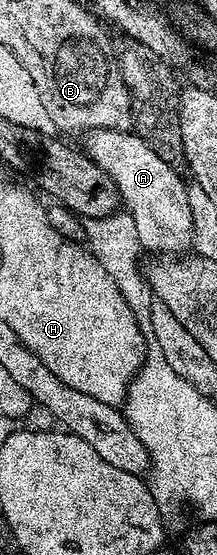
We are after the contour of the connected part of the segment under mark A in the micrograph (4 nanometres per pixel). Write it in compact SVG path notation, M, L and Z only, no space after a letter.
M101 128L85 133L84 152L89 158L100 166L116 184L121 196L121 203L133 221L136 222L137 233L143 249L150 254L182 254L193 245L194 231L192 230L192 213L188 207L187 181L178 177L179 169L173 164L164 162L148 142L144 142L133 131L120 128Z

